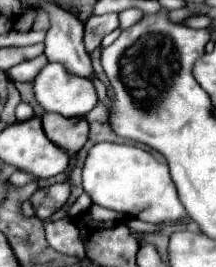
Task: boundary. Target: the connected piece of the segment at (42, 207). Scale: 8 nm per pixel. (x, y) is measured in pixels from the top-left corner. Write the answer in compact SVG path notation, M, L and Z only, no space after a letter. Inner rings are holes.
M63 181L63 183L53 183L49 187L35 191L31 197L31 203L35 207L35 215L43 221L49 219L57 209L61 209L67 203L67 199L71 195L69 189L71 189L71 183Z

